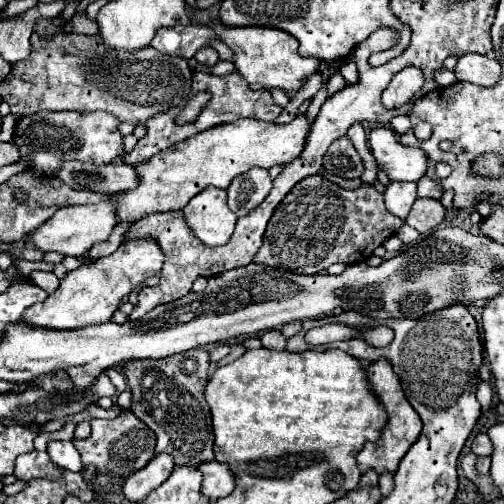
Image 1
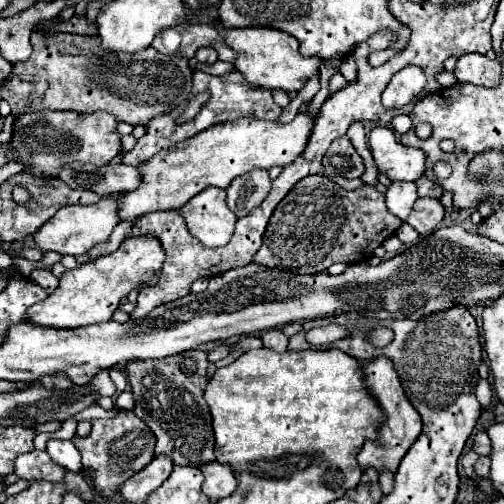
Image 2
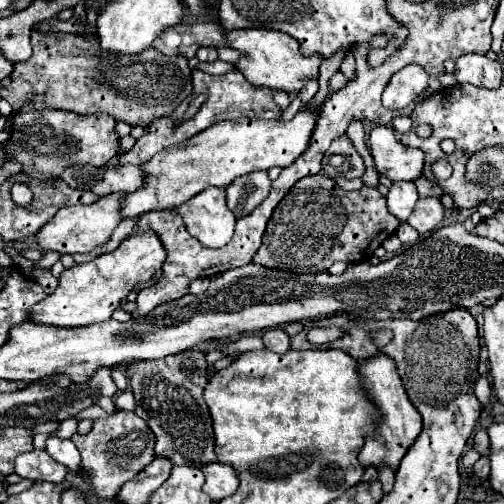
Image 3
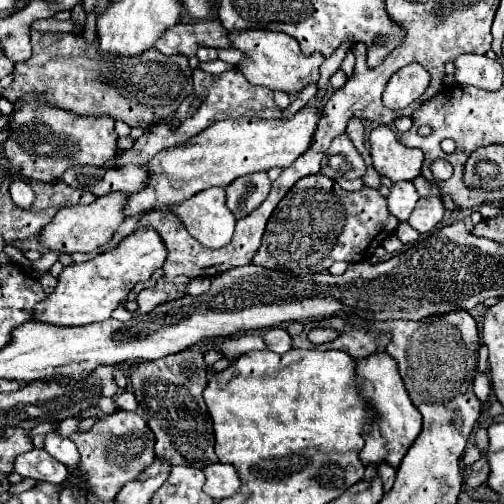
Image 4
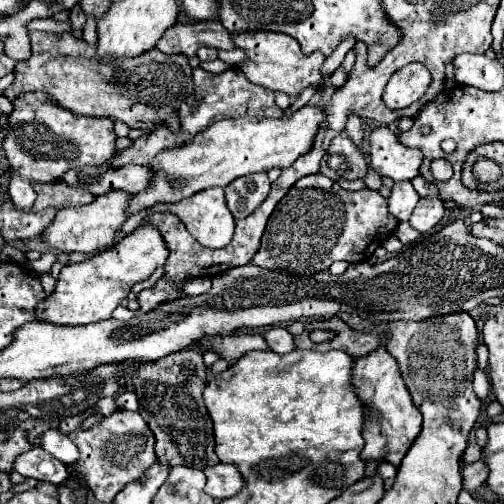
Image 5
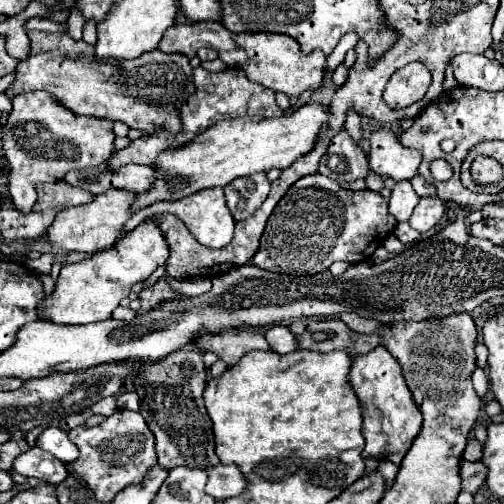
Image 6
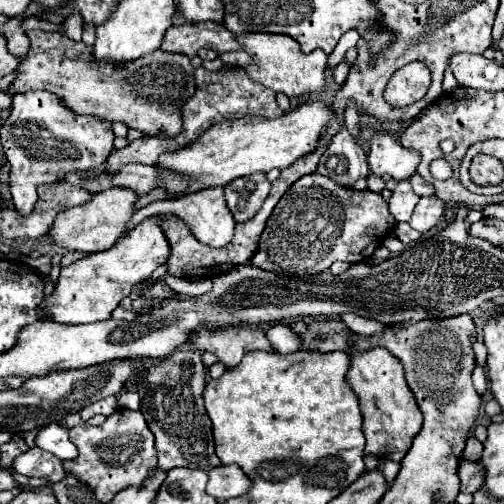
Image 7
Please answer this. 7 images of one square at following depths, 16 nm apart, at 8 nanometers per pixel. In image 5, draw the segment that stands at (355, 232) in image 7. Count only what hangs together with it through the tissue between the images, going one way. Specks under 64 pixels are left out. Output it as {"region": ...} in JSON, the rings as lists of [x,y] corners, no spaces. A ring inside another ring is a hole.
{"region":[[[310,174],[300,178],[274,208],[272,216],[268,218],[260,250],[256,252],[252,262],[260,268],[268,268],[274,272],[292,272],[296,276],[328,270],[330,264],[336,260],[362,262],[368,260],[374,254],[374,250],[394,232],[396,224],[398,220],[388,212],[386,198],[382,198],[380,192],[374,192],[370,188],[350,192],[340,188],[340,184],[330,180],[328,176]]]}

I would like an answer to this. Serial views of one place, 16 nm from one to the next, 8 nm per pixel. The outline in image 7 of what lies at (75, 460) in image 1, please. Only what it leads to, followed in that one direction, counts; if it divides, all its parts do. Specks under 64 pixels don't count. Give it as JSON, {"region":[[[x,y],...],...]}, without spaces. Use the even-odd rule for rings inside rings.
{"region":[[[52,422],[44,428],[40,428],[40,432],[36,434],[36,446],[46,450],[46,452],[52,452],[60,460],[72,460],[72,458],[76,458],[78,450],[68,440],[68,432],[70,430],[66,426]]]}

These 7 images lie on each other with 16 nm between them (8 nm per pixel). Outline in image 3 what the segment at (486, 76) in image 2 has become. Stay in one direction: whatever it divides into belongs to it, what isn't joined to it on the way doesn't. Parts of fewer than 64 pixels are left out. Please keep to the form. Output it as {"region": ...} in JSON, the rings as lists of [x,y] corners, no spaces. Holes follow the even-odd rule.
{"region":[[[462,54],[456,60],[456,80],[460,84],[472,84],[480,88],[500,88],[502,66],[498,60],[490,60],[480,54]]]}

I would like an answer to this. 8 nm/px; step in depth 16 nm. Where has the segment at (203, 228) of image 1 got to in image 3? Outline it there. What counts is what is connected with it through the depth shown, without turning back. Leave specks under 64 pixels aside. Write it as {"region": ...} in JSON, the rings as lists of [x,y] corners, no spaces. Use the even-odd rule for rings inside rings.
{"region":[[[206,188],[172,210],[184,220],[188,232],[208,248],[222,248],[234,234],[236,218],[226,206],[222,188]]]}

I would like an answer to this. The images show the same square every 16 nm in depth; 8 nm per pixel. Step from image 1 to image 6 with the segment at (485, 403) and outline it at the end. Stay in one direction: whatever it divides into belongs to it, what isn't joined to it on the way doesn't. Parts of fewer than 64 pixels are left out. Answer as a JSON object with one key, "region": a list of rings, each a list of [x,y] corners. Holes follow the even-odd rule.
{"region":[[[476,366],[476,370],[474,370],[474,388],[482,398],[488,392],[488,378],[486,378],[486,372],[480,366]]]}

